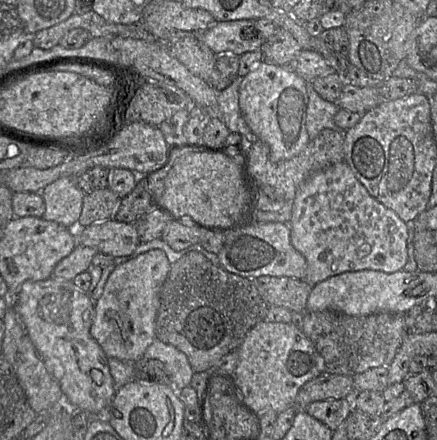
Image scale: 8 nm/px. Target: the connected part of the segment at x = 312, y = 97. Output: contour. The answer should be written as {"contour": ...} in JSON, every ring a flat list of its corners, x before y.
{"contour":[[307,84,307,95,306,130,309,140,313,140,324,129,342,131,334,123,334,116,339,110,337,104,322,99,311,84]]}

